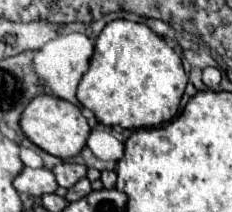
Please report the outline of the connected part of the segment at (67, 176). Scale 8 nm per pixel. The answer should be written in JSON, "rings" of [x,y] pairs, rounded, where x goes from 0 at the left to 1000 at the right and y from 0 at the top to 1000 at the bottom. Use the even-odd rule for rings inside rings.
{"rings":[[[276,759],[276,769],[259,769],[259,778],[241,778],[233,797],[224,797],[224,816],[241,825],[241,863],[259,873],[259,882],[284,882],[284,892],[302,892],[328,854],[345,854],[353,835],[371,835],[371,788],[362,778],[336,778],[336,769],[293,769],[293,759]]]}

